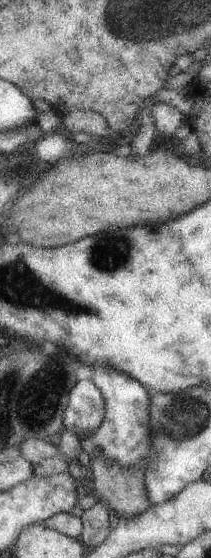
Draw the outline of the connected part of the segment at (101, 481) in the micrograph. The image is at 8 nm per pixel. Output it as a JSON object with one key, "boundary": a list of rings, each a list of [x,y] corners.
{"boundary":[[[91,456],[89,459],[90,494],[99,500],[105,508],[113,511],[117,518],[129,518],[145,512],[151,504],[145,494],[143,484],[144,468],[117,468],[115,464],[107,464],[103,456]]]}

